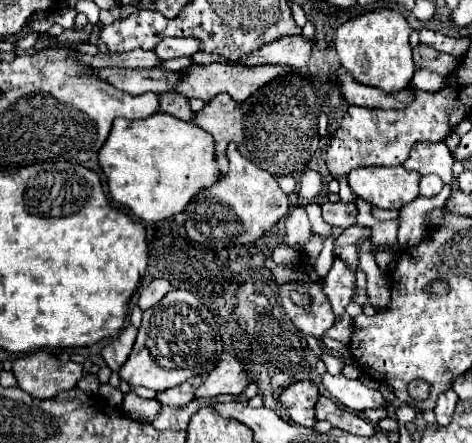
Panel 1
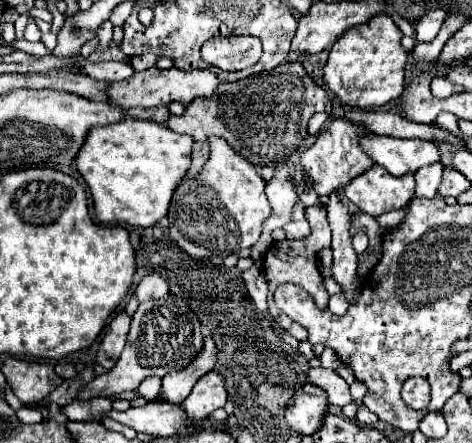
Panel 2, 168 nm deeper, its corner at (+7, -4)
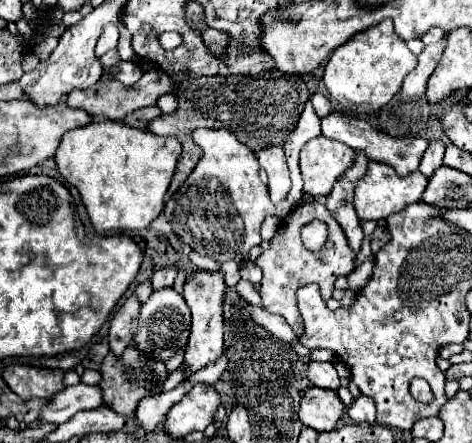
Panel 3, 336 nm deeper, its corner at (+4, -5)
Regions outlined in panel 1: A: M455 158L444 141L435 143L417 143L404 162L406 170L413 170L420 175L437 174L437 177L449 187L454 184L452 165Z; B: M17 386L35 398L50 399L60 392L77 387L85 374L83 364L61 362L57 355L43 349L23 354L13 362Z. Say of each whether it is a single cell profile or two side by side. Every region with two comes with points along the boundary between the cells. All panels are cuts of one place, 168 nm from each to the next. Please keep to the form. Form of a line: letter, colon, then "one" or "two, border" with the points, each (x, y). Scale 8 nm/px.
A: one
B: one

